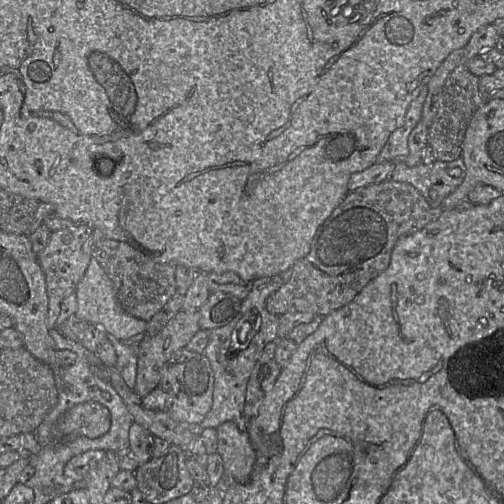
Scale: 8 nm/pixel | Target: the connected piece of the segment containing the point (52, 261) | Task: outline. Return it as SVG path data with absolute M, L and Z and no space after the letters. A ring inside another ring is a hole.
M75 224L71 227L53 231L47 246L37 254L37 260L46 280L48 296L47 327L55 328L62 301L75 293L76 286L83 277L90 259L92 246L92 230L86 224Z

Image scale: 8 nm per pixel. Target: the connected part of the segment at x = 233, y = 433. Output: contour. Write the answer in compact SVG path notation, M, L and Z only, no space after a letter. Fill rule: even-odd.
M226 421L217 427L217 452L223 461L222 484L247 483L251 477L256 454L247 431L242 431L232 421Z

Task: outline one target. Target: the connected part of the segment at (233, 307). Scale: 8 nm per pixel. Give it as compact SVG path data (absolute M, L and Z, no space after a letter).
M211 293L198 310L200 329L213 330L225 326L238 314L241 306L242 300L232 294Z

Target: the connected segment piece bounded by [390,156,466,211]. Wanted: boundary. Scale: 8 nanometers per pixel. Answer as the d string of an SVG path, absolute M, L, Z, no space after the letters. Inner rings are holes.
M461 156L450 162L436 160L415 166L408 166L401 160L395 162L390 179L411 184L434 210L443 211L440 209L442 201L462 183L465 172ZM431 188L438 193L434 200L429 195Z

